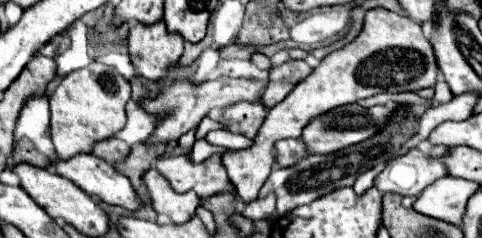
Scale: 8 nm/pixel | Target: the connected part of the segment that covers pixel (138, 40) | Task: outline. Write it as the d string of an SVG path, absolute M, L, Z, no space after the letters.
M163 20L155 24L137 24L129 32L129 54L131 62L135 64L135 74L139 78L145 78L147 82L155 82L165 76L165 68L171 62L177 62L183 54L183 36L179 32L167 32L167 26Z

